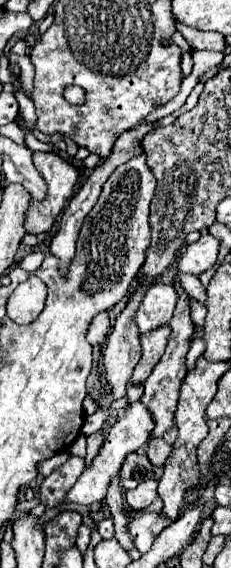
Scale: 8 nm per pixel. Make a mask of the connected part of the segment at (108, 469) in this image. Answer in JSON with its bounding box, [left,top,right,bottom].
[62,402,152,504]

